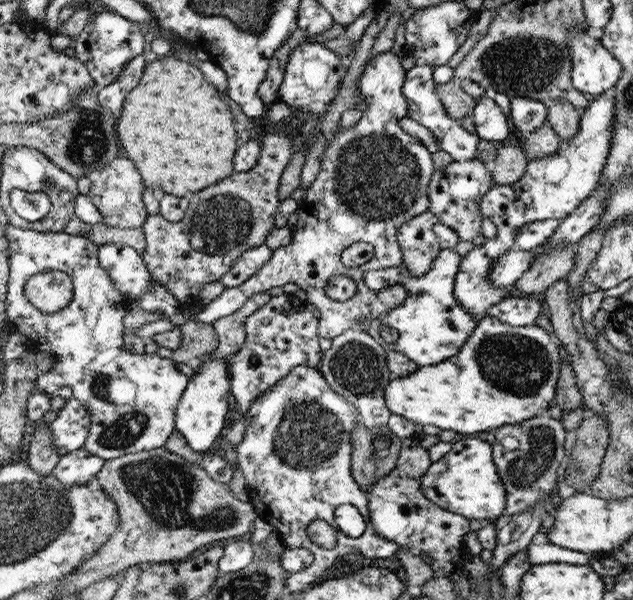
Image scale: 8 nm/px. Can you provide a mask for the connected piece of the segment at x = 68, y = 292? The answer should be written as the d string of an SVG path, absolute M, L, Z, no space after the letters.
M58 270L36 273L24 285L24 297L43 313L67 307L74 297L73 291L71 277Z

